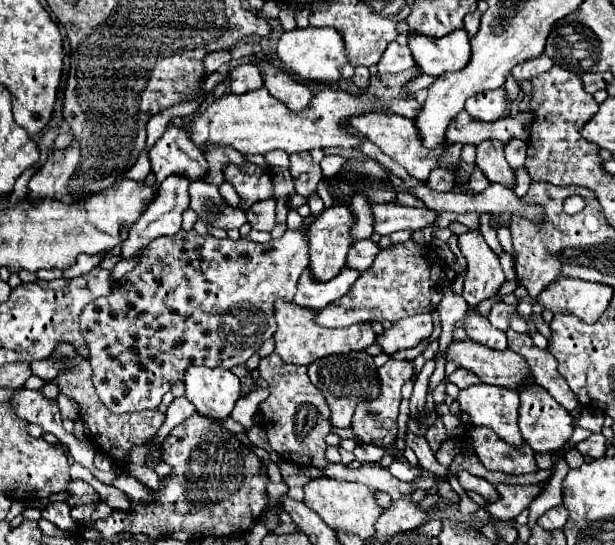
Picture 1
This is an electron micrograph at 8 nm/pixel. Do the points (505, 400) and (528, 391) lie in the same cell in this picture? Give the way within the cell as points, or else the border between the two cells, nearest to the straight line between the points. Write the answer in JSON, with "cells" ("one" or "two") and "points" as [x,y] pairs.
{"cells":"two","points":[[515,390],[516,392],[518,392],[518,396],[520,399],[520,405],[518,408],[518,426],[525,443]]}

